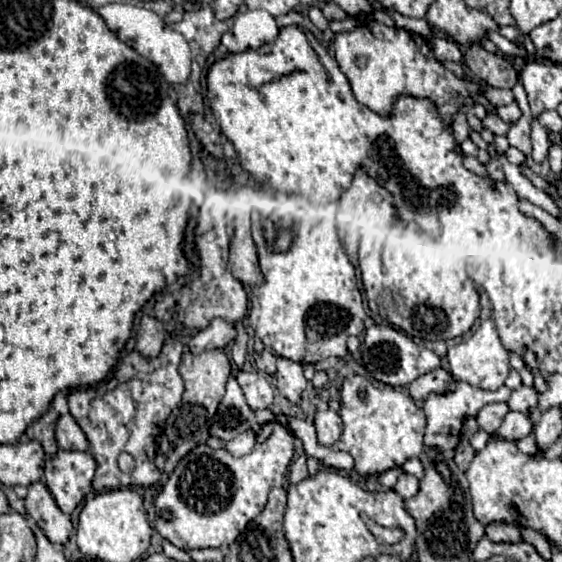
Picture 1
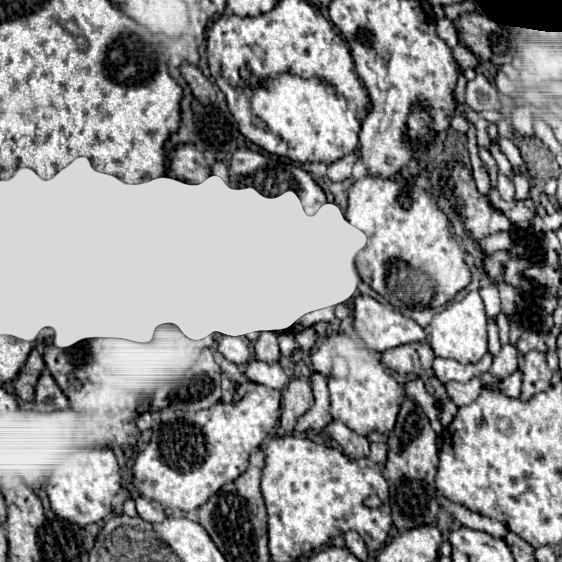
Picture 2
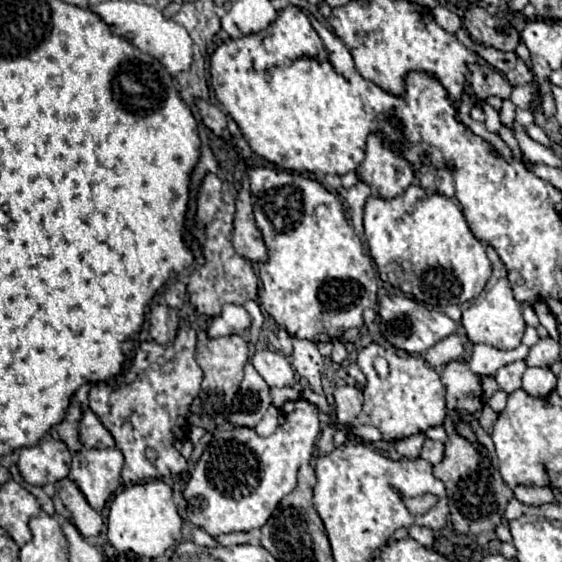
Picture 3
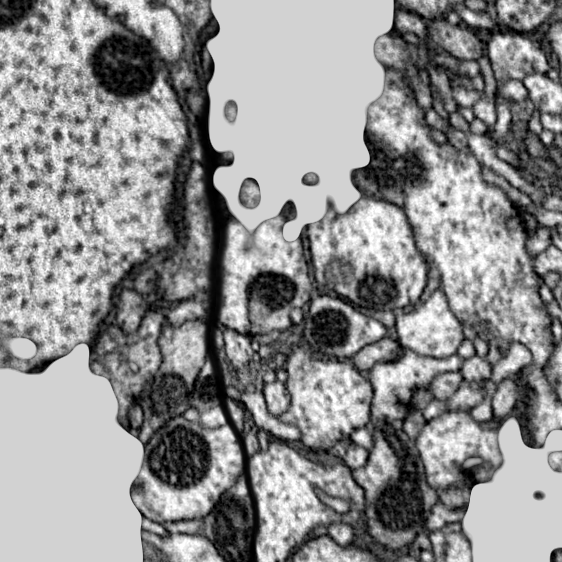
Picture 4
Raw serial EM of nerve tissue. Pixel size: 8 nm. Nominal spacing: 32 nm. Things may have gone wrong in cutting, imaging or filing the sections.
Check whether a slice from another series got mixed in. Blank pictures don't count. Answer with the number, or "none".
none

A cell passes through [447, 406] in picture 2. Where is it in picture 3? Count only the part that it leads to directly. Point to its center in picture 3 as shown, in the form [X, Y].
[497, 403]

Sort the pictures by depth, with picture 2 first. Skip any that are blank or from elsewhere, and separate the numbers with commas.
2, 3, 1, 4

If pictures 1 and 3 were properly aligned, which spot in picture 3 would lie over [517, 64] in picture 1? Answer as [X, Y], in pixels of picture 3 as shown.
[519, 25]

